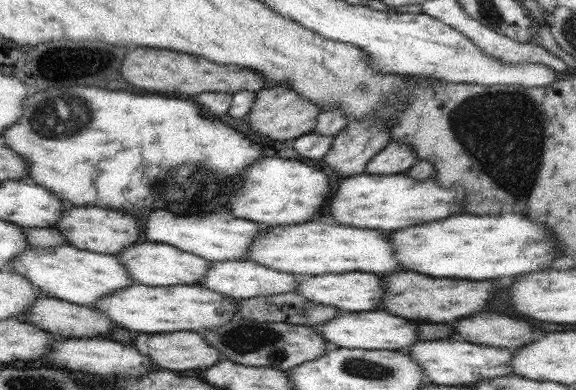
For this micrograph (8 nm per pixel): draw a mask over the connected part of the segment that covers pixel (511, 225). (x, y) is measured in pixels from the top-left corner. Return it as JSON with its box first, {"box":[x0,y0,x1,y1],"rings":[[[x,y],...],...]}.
{"box":[389,214,555,280],"rings":[[[505,214],[505,216],[451,216],[437,222],[417,224],[392,231],[389,242],[393,246],[395,260],[399,262],[401,270],[413,270],[417,274],[427,274],[431,278],[465,278],[465,280],[489,280],[499,276],[517,276],[525,272],[535,272],[547,268],[547,264],[555,258],[553,242],[547,238],[547,230],[539,224],[529,222],[519,214]]]}

